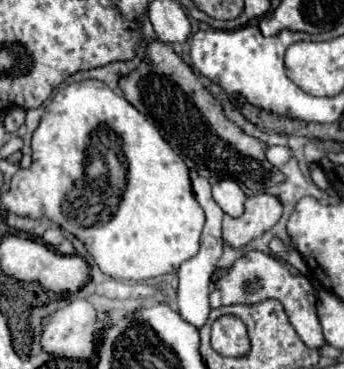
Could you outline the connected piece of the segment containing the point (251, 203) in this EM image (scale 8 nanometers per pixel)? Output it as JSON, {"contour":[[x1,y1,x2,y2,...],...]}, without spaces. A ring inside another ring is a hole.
{"contour":[[257,194,247,198,241,218,223,218,223,240,233,248,243,248,253,238,263,236,281,216,283,204,273,194]]}

